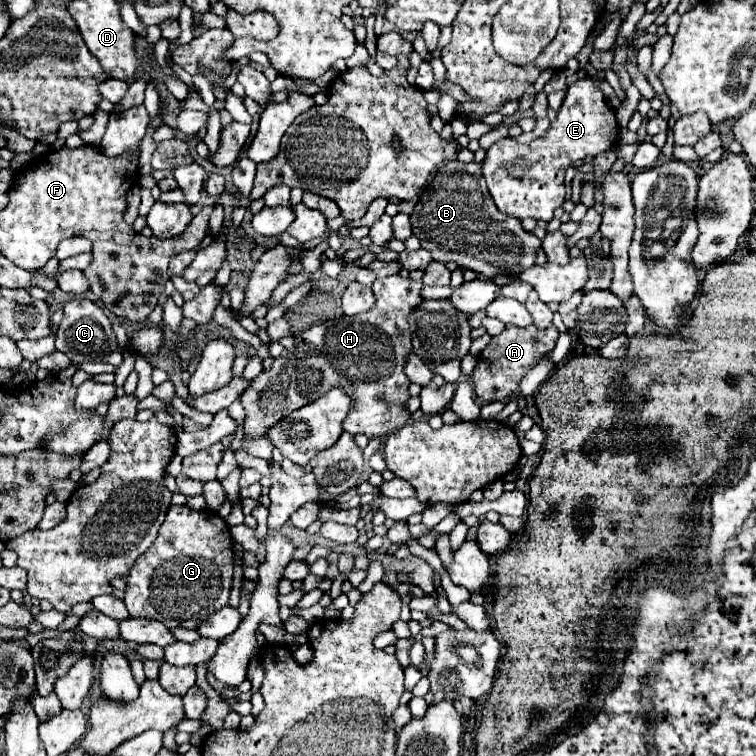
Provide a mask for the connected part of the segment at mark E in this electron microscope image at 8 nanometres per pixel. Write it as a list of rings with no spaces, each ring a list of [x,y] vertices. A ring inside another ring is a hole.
[[[585,77],[585,79],[575,81],[569,87],[569,93],[567,93],[555,121],[539,139],[531,141],[529,145],[519,145],[513,139],[507,139],[503,143],[495,141],[487,149],[487,155],[483,159],[483,177],[487,181],[489,193],[499,211],[513,215],[517,219],[533,217],[537,221],[551,221],[555,209],[561,207],[561,203],[565,201],[567,167],[573,163],[581,163],[587,155],[595,157],[597,153],[603,153],[617,143],[615,139],[617,139],[619,129],[615,129],[615,113],[611,113],[611,109],[607,109],[605,97],[603,97],[601,89],[595,87],[595,83],[597,83],[595,77]],[[501,147],[505,151],[511,147],[517,147],[517,157],[511,157],[505,161],[511,163],[515,173],[527,171],[529,177],[501,177]],[[521,147],[525,147],[523,155],[519,155]]]

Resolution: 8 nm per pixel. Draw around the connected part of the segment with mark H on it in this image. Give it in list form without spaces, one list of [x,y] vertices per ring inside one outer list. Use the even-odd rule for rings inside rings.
[[[391,275],[391,277],[379,277],[373,283],[373,293],[377,297],[377,303],[373,309],[361,315],[353,317],[337,317],[321,325],[313,325],[307,331],[299,333],[295,337],[295,345],[291,349],[283,349],[283,353],[273,361],[269,371],[261,371],[251,385],[241,395],[241,403],[245,407],[245,421],[243,421],[243,437],[245,439],[259,439],[265,437],[265,433],[277,425],[283,417],[293,413],[295,409],[313,403],[321,395],[325,395],[329,389],[339,387],[351,397],[351,409],[345,419],[345,431],[349,433],[365,433],[371,437],[385,437],[387,433],[393,433],[395,429],[401,429],[409,423],[411,413],[405,409],[405,403],[409,401],[409,379],[405,375],[405,363],[411,355],[411,331],[407,325],[407,313],[415,309],[421,301],[421,281],[411,281],[409,277]],[[375,329],[379,333],[385,333],[389,337],[375,337]]]

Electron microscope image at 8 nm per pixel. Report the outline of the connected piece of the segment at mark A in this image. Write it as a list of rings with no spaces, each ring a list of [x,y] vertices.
[[[507,325],[507,329],[493,337],[491,343],[485,347],[487,349],[487,359],[481,357],[479,365],[473,373],[473,377],[469,379],[477,399],[481,399],[483,403],[491,403],[491,401],[509,401],[513,397],[517,397],[517,385],[523,379],[523,375],[535,365],[535,361],[551,351],[555,347],[555,341],[559,337],[559,331],[555,325],[549,325],[547,329],[539,329],[535,325],[529,327],[515,327],[515,325]]]

